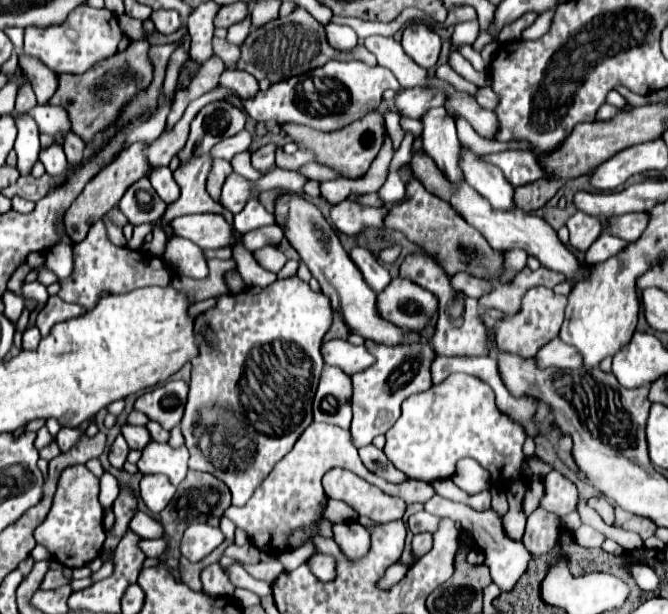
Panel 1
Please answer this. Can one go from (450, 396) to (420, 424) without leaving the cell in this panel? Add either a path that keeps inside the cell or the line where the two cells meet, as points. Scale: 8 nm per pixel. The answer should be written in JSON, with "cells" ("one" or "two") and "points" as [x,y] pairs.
{"cells":"one","points":[[443,419]]}

